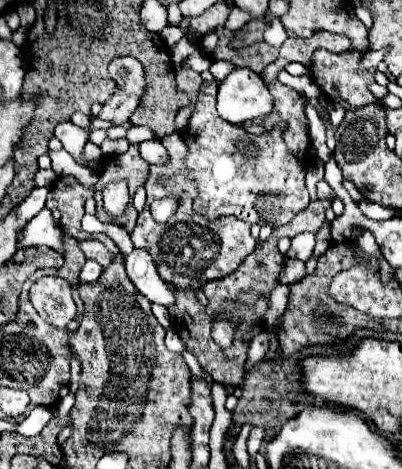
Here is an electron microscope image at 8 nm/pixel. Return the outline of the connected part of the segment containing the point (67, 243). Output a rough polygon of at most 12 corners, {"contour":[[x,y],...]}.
{"contour":[[64,235],[64,265],[54,271],[78,285],[78,273],[86,263],[78,241]]}

